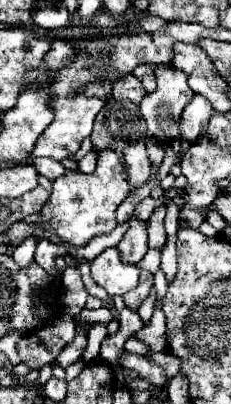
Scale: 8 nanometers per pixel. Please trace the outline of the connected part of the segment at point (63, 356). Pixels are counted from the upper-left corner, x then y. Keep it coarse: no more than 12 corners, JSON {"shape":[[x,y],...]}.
{"shape":[[78,326],[74,342],[60,352],[58,366],[74,364],[82,356],[88,332]]}

